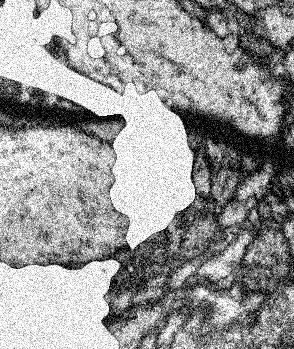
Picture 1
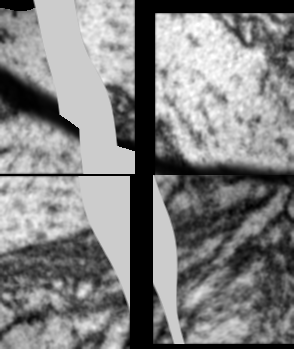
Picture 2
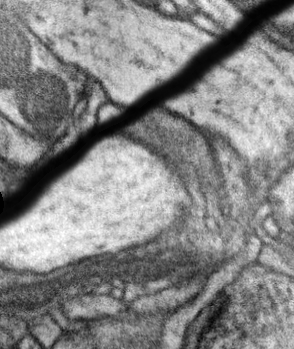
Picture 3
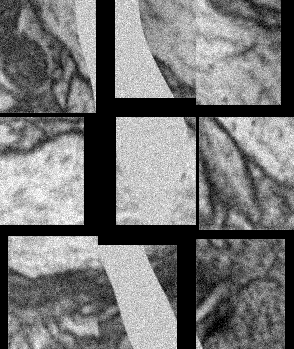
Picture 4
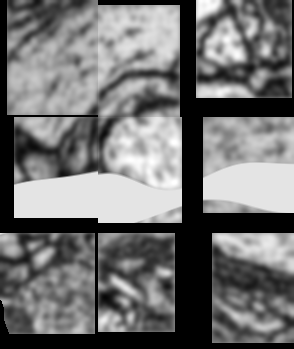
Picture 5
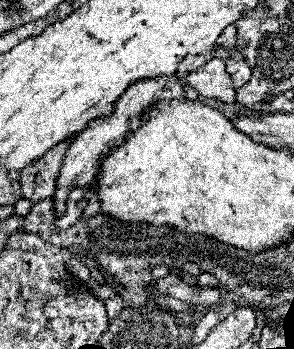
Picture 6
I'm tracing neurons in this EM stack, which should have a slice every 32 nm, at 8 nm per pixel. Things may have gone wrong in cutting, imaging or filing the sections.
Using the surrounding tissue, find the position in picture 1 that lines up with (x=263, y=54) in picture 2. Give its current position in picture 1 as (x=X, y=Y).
(x=236, y=44)

